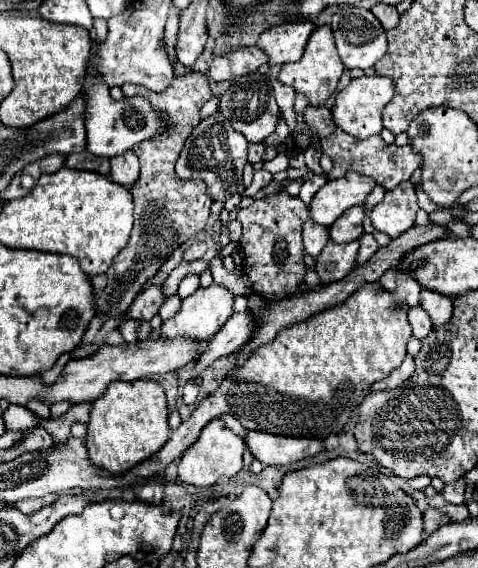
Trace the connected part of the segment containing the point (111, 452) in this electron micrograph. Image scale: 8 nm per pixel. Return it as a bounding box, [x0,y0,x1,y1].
[87,380,169,474]

